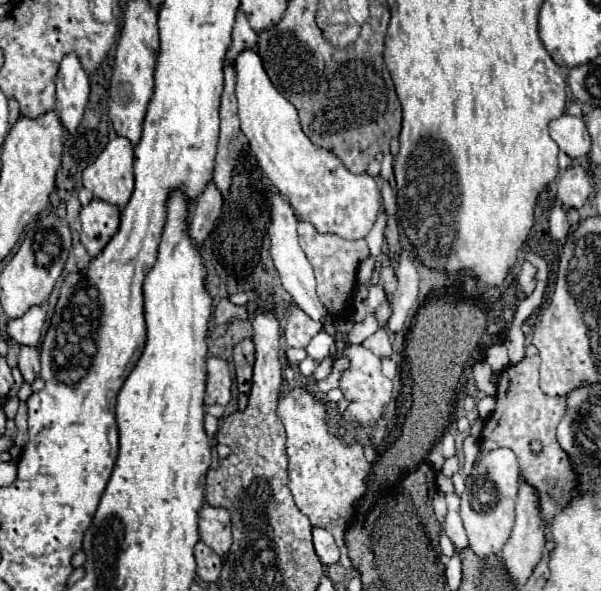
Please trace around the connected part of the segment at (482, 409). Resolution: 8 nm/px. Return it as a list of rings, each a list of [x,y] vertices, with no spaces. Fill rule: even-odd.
[[[486,396],[477,404],[479,415],[483,419],[487,419],[495,410],[496,396]]]

